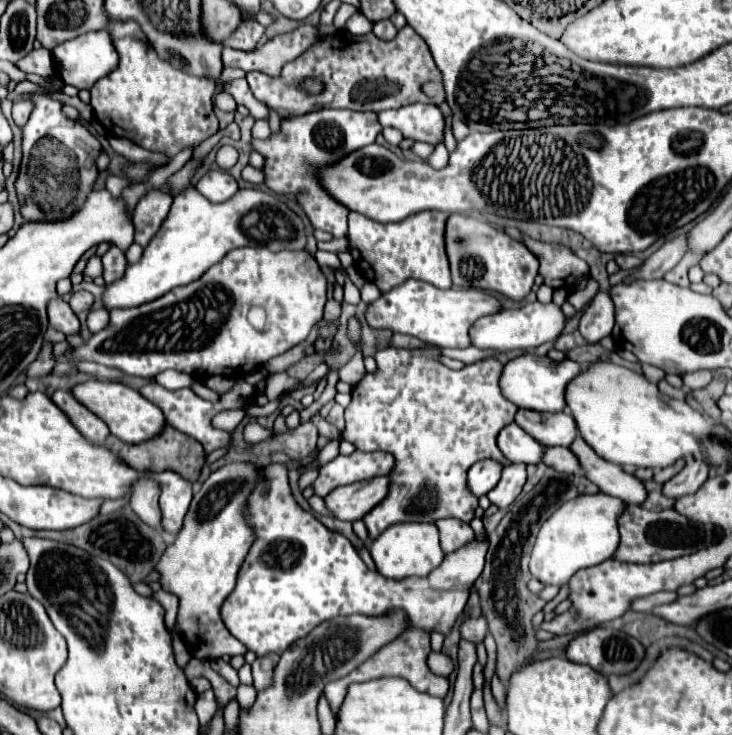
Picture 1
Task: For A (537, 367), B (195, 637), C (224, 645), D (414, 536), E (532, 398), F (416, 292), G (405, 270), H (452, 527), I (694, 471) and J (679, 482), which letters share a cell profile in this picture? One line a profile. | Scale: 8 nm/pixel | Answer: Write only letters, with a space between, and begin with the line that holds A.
A E
B C
D
F
G
H
I J

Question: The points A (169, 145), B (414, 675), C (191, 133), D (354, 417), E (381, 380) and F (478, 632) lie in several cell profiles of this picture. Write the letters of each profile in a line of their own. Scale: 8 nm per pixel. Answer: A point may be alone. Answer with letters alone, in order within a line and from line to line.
A C
B
D E
F

